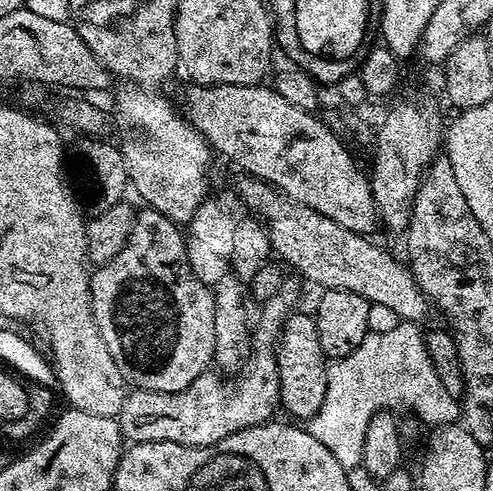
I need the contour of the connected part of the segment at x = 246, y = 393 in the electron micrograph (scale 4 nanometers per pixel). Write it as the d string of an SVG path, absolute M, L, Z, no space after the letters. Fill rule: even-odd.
M278 295L272 300L263 301L261 308L264 309L262 309L260 312L260 321L258 321L257 324L255 321L254 331L252 332L252 351L248 358L247 368L245 371L239 373L238 376L238 380L240 380L240 388L232 389L227 388L227 386L224 384L220 384L219 378L221 379L221 377L217 375L215 371L209 370L207 372L203 372L203 374L198 378L194 378L192 385L181 392L147 392L145 388L137 388L129 391L127 395L125 395L124 401L122 402L122 410L120 411L118 417L121 437L123 437L125 441L134 444L141 444L142 442L178 442L182 446L194 446L195 448L201 448L202 446L217 444L222 438L226 438L235 432L241 432L243 428L249 428L255 424L269 423L269 421L273 419L272 411L274 411L275 408L278 408L278 405L280 404L280 383L278 382L278 366L276 365L275 346L276 341L280 338L280 330L283 328L285 320L287 320L290 315L290 307L288 308L288 304L286 301L284 301L284 299L285 297L283 295Z

